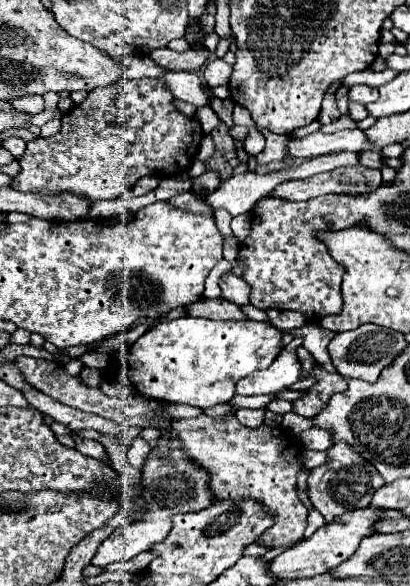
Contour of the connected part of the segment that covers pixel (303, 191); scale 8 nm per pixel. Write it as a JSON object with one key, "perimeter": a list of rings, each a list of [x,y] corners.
{"perimeter":[[[359,164],[355,168],[335,168],[305,180],[289,180],[279,184],[269,196],[299,202],[321,194],[369,194],[375,192],[379,184],[383,184],[381,170],[371,170]]]}

